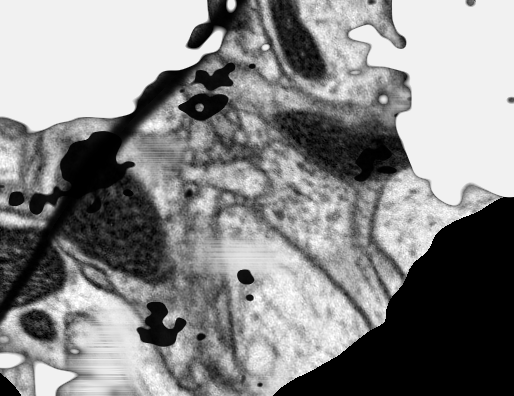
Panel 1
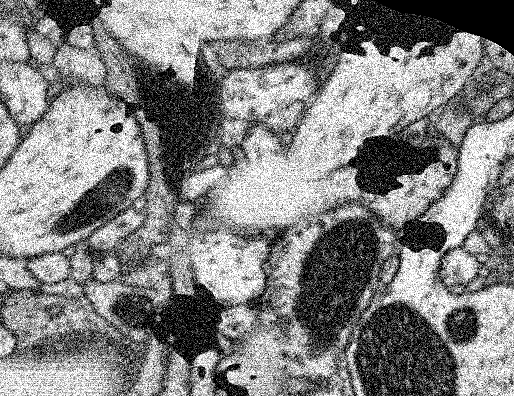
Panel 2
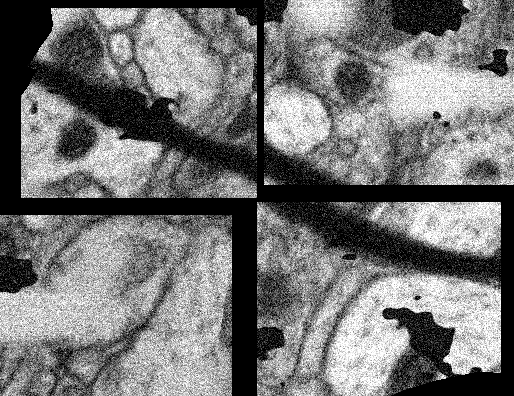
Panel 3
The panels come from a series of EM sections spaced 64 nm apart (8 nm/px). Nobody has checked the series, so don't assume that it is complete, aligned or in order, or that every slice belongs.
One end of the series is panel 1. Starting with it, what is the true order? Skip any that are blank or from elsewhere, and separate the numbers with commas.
1, 2, 3

